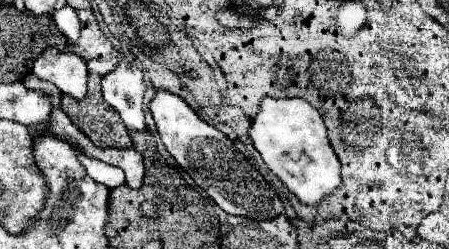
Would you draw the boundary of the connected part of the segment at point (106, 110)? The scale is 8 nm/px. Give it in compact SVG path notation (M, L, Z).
M90 75L88 95L82 101L72 99L70 95L62 95L62 111L66 111L70 121L100 147L132 147L130 133L124 127L120 115L102 103L100 75Z

